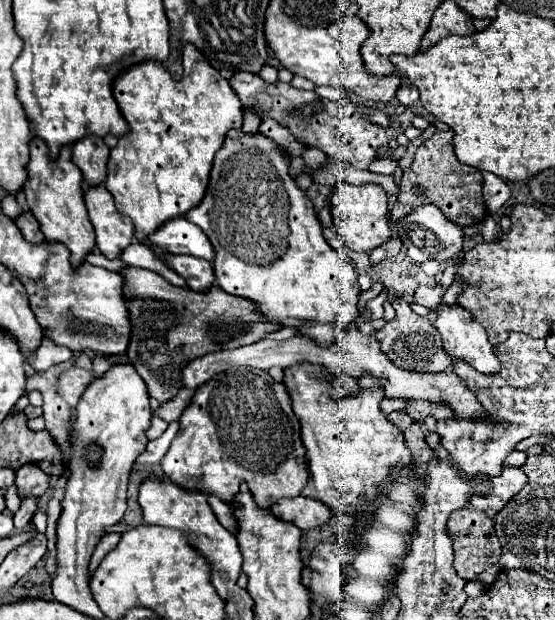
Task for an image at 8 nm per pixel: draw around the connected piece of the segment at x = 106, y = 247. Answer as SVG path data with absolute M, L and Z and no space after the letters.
M89 186L83 190L91 224L97 236L97 248L107 258L119 258L119 254L133 242L133 222L129 216L117 212L113 196L101 186Z

